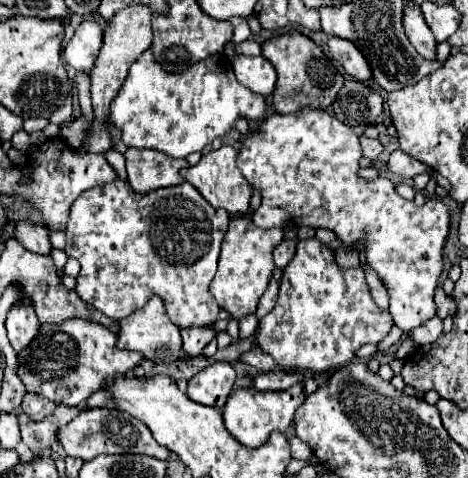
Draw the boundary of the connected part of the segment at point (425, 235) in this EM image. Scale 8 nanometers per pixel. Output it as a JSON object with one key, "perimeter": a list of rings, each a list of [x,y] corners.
{"perimeter":[[[307,108],[295,114],[267,116],[259,126],[259,132],[249,134],[243,142],[237,166],[247,182],[261,190],[261,206],[253,212],[253,222],[259,228],[305,224],[333,230],[343,240],[345,248],[363,244],[367,262],[389,288],[389,312],[395,320],[395,326],[399,326],[403,332],[411,332],[437,314],[433,290],[443,268],[443,244],[449,234],[449,208],[435,196],[427,198],[427,202],[419,208],[413,202],[401,198],[389,178],[359,178],[359,158],[359,136],[349,126],[327,112]]]}

